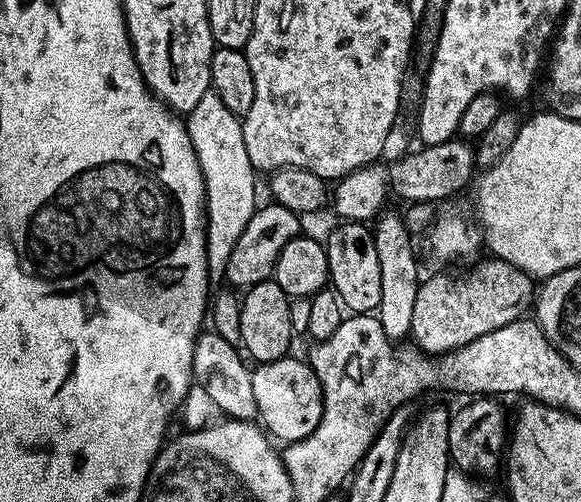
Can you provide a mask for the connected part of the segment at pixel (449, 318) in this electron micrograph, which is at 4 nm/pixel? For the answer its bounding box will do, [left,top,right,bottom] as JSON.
[411,257,534,355]

